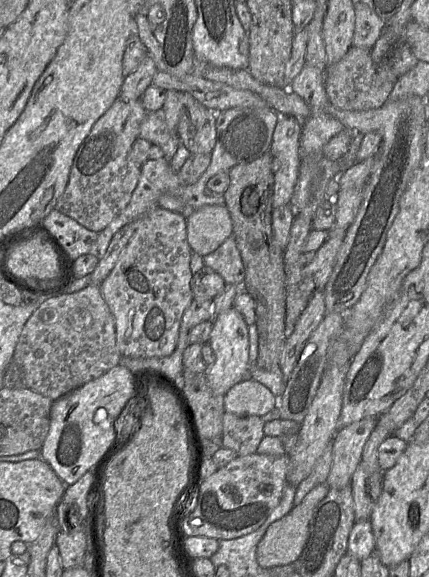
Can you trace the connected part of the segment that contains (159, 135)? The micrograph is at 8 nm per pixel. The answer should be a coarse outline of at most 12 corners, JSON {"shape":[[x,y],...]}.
{"shape":[[162,110],[148,112],[139,138],[159,146],[170,162],[179,146]]}

